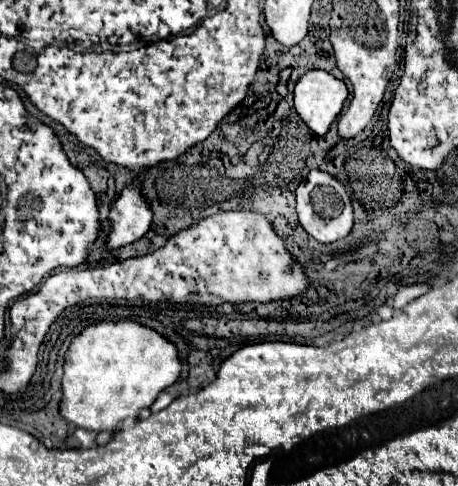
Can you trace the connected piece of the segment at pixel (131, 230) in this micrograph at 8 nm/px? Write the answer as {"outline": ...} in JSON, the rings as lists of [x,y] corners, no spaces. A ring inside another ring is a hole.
{"outline":[[[129,185],[109,211],[111,231],[105,239],[105,249],[113,251],[141,239],[149,231],[151,219],[153,213],[141,197],[141,191]]]}

